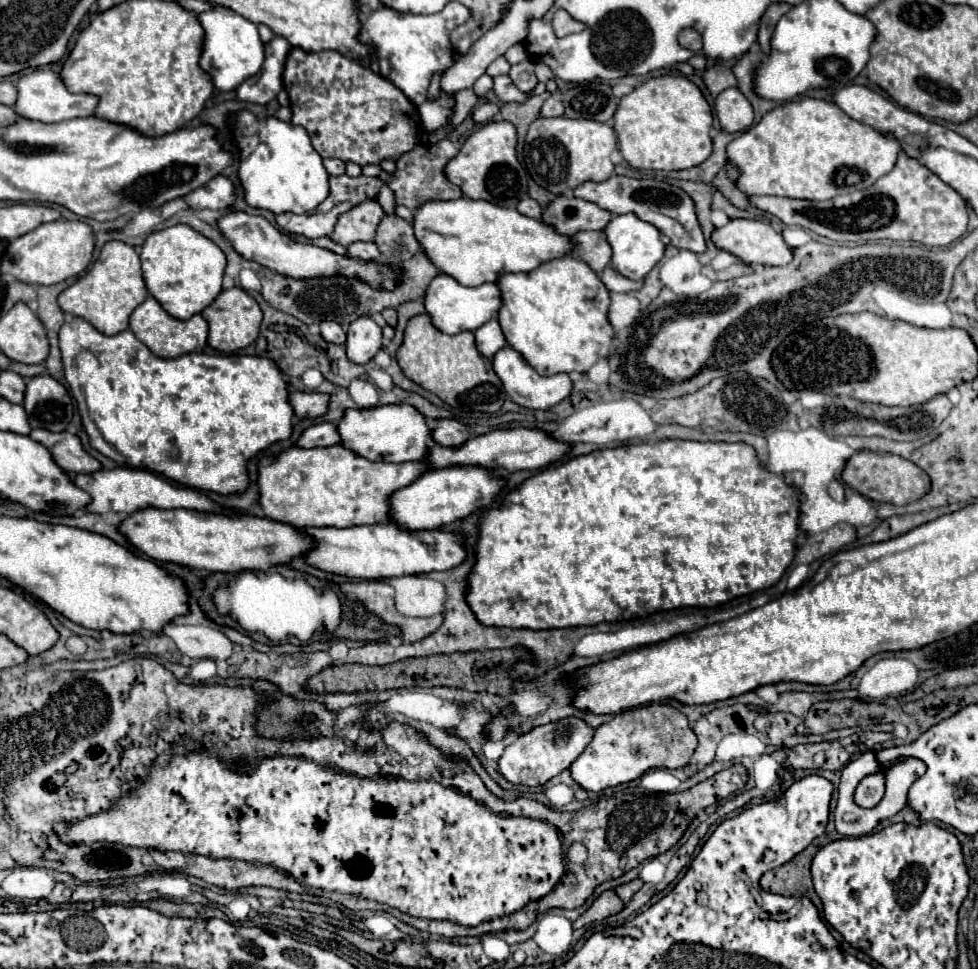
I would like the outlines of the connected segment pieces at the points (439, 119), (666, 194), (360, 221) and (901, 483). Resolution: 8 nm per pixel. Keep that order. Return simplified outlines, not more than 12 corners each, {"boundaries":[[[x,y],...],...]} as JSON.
{"boundaries":[[[440,98],[418,106],[424,132],[442,128],[454,108],[454,98]],[[612,176],[574,196],[636,214],[676,248],[706,250],[694,202],[660,180]],[[376,200],[338,216],[330,240],[342,246],[374,240],[382,218]],[[860,450],[842,482],[874,502],[910,504],[926,472],[896,454]]]}

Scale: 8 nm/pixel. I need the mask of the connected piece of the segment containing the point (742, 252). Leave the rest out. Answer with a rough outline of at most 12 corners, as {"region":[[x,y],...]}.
{"region":[[730,220],[712,242],[744,264],[786,266],[792,248],[762,220]]}

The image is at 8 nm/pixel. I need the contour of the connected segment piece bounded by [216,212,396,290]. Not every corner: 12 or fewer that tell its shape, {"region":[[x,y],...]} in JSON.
{"region":[[262,216],[218,228],[238,254],[278,274],[344,274],[392,290],[396,270],[298,244]]}

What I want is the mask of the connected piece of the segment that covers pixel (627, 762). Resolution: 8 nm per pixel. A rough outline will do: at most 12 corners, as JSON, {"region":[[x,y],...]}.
{"region":[[670,704],[596,728],[570,766],[600,792],[650,768],[682,768],[698,744]]}

